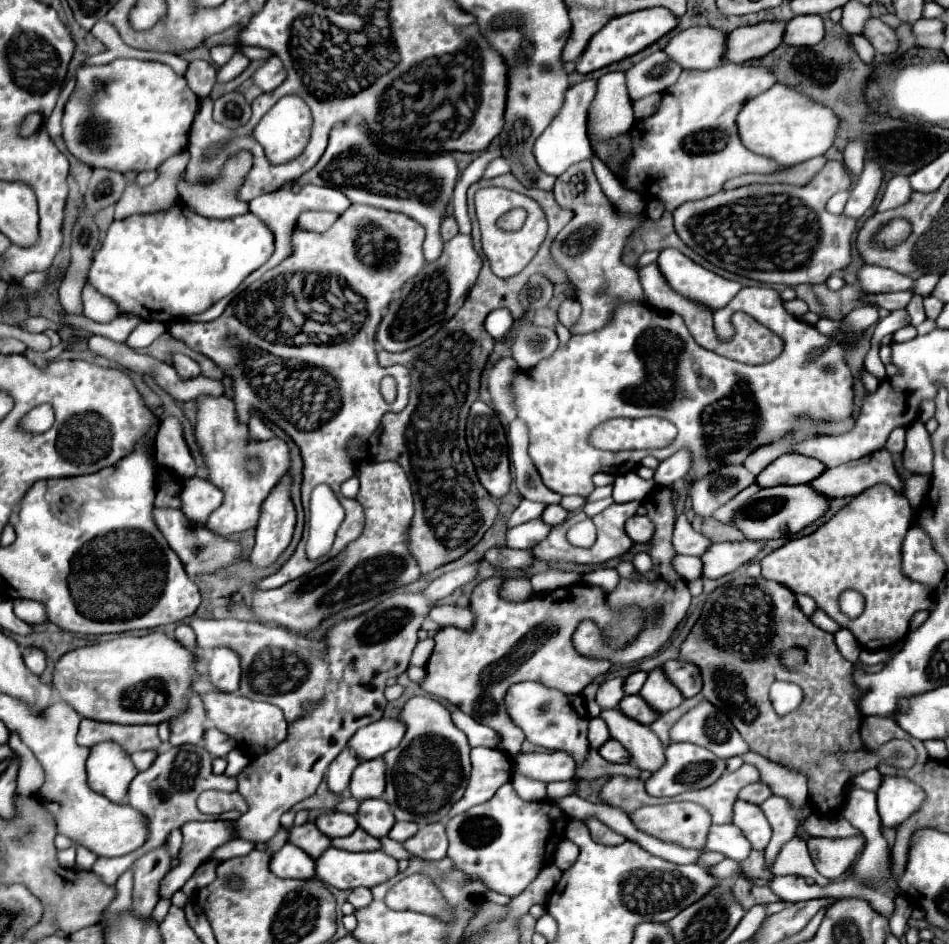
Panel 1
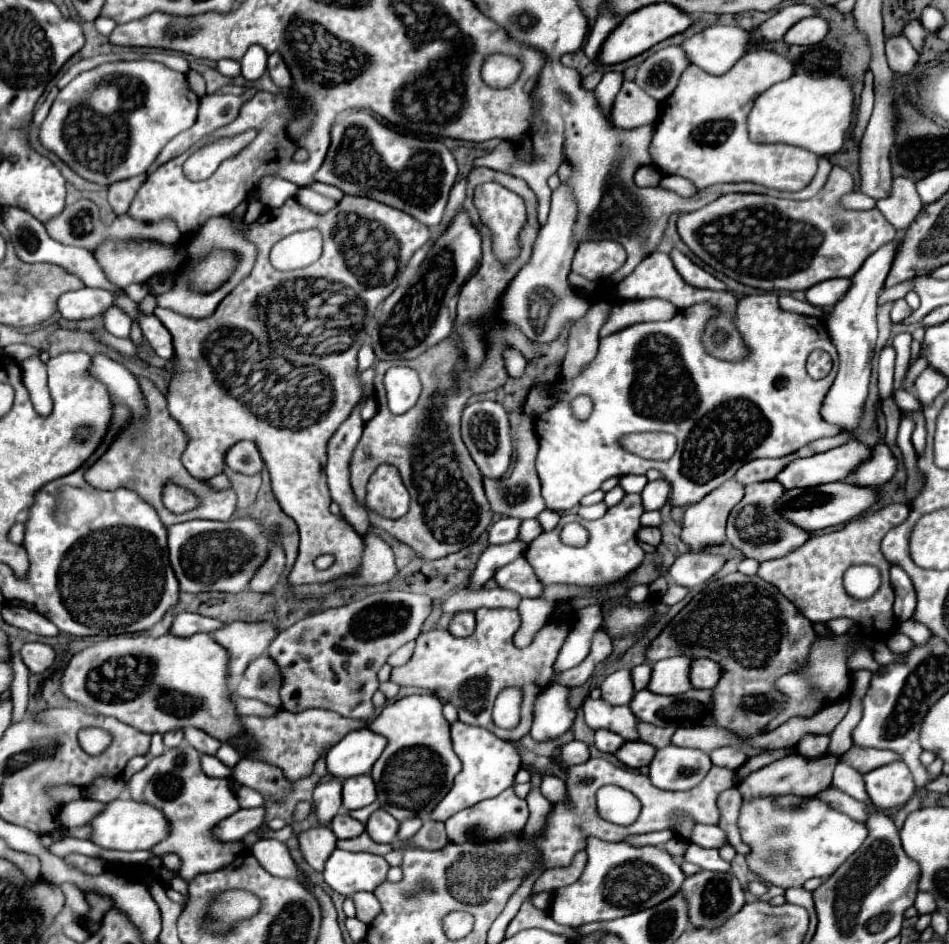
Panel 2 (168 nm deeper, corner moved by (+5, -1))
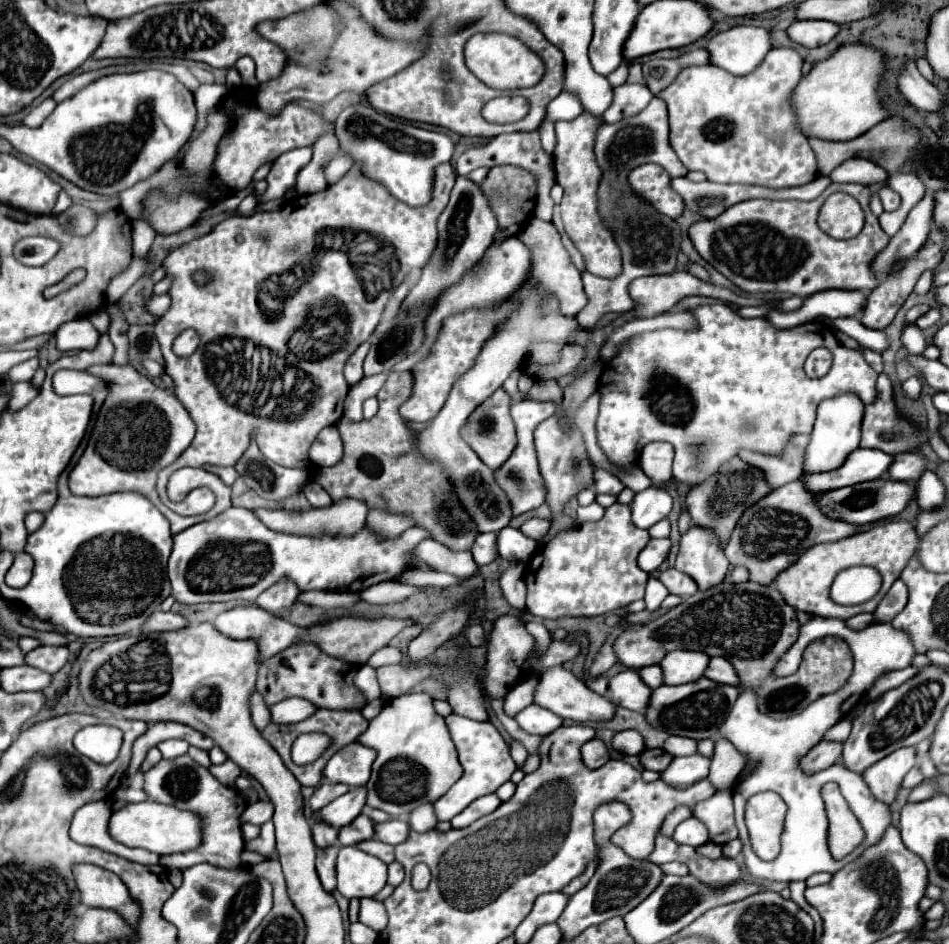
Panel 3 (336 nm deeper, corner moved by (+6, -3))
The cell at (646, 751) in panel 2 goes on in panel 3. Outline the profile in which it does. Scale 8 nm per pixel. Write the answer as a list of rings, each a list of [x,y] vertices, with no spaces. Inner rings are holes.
[[[645,749],[643,753],[641,753],[641,765],[645,767],[645,769],[651,769],[651,771],[657,771],[657,773],[661,773],[661,771],[665,771],[665,767],[671,763],[671,755],[669,753],[665,753],[663,749]]]

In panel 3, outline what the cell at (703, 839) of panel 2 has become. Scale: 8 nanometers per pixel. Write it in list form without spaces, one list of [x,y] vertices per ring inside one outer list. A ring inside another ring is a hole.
[[[689,817],[677,825],[677,829],[673,833],[673,841],[691,845],[691,847],[701,847],[703,843],[709,841],[709,833],[703,823],[699,823],[695,817]]]

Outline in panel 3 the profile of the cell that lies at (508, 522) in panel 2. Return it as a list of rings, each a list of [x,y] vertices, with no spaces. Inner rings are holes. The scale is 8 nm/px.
[[[481,533],[477,537],[477,541],[471,547],[473,553],[473,561],[477,563],[477,567],[483,567],[487,563],[491,563],[497,557],[497,549],[495,549],[495,541],[497,535],[495,533]]]

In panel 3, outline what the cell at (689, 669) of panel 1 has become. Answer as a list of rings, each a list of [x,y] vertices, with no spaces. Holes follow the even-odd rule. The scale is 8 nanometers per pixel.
[[[713,657],[709,667],[707,667],[707,671],[705,671],[705,677],[707,675],[715,683],[729,683],[729,685],[737,685],[739,683],[735,667],[725,657]]]

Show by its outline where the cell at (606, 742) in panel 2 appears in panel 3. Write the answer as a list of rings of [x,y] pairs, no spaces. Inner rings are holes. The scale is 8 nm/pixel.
[[[629,729],[629,731],[619,731],[611,745],[621,751],[623,755],[639,755],[645,751],[645,741],[643,741],[643,735],[635,729]]]

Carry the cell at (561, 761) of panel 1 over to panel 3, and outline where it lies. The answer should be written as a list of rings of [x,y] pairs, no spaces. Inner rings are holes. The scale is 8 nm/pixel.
[[[591,739],[583,745],[583,763],[589,767],[589,769],[599,769],[603,767],[609,759],[611,759],[611,753],[609,753],[609,747],[601,741],[601,739]]]

